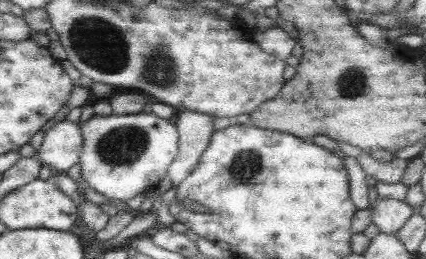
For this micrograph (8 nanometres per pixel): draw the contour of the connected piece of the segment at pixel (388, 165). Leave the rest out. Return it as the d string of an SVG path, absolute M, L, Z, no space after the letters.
M337 143L341 153L354 157L364 169L367 176L373 177L377 182L395 183L399 182L409 160L396 157L389 162L381 162L371 156L369 152L363 151L348 143Z

